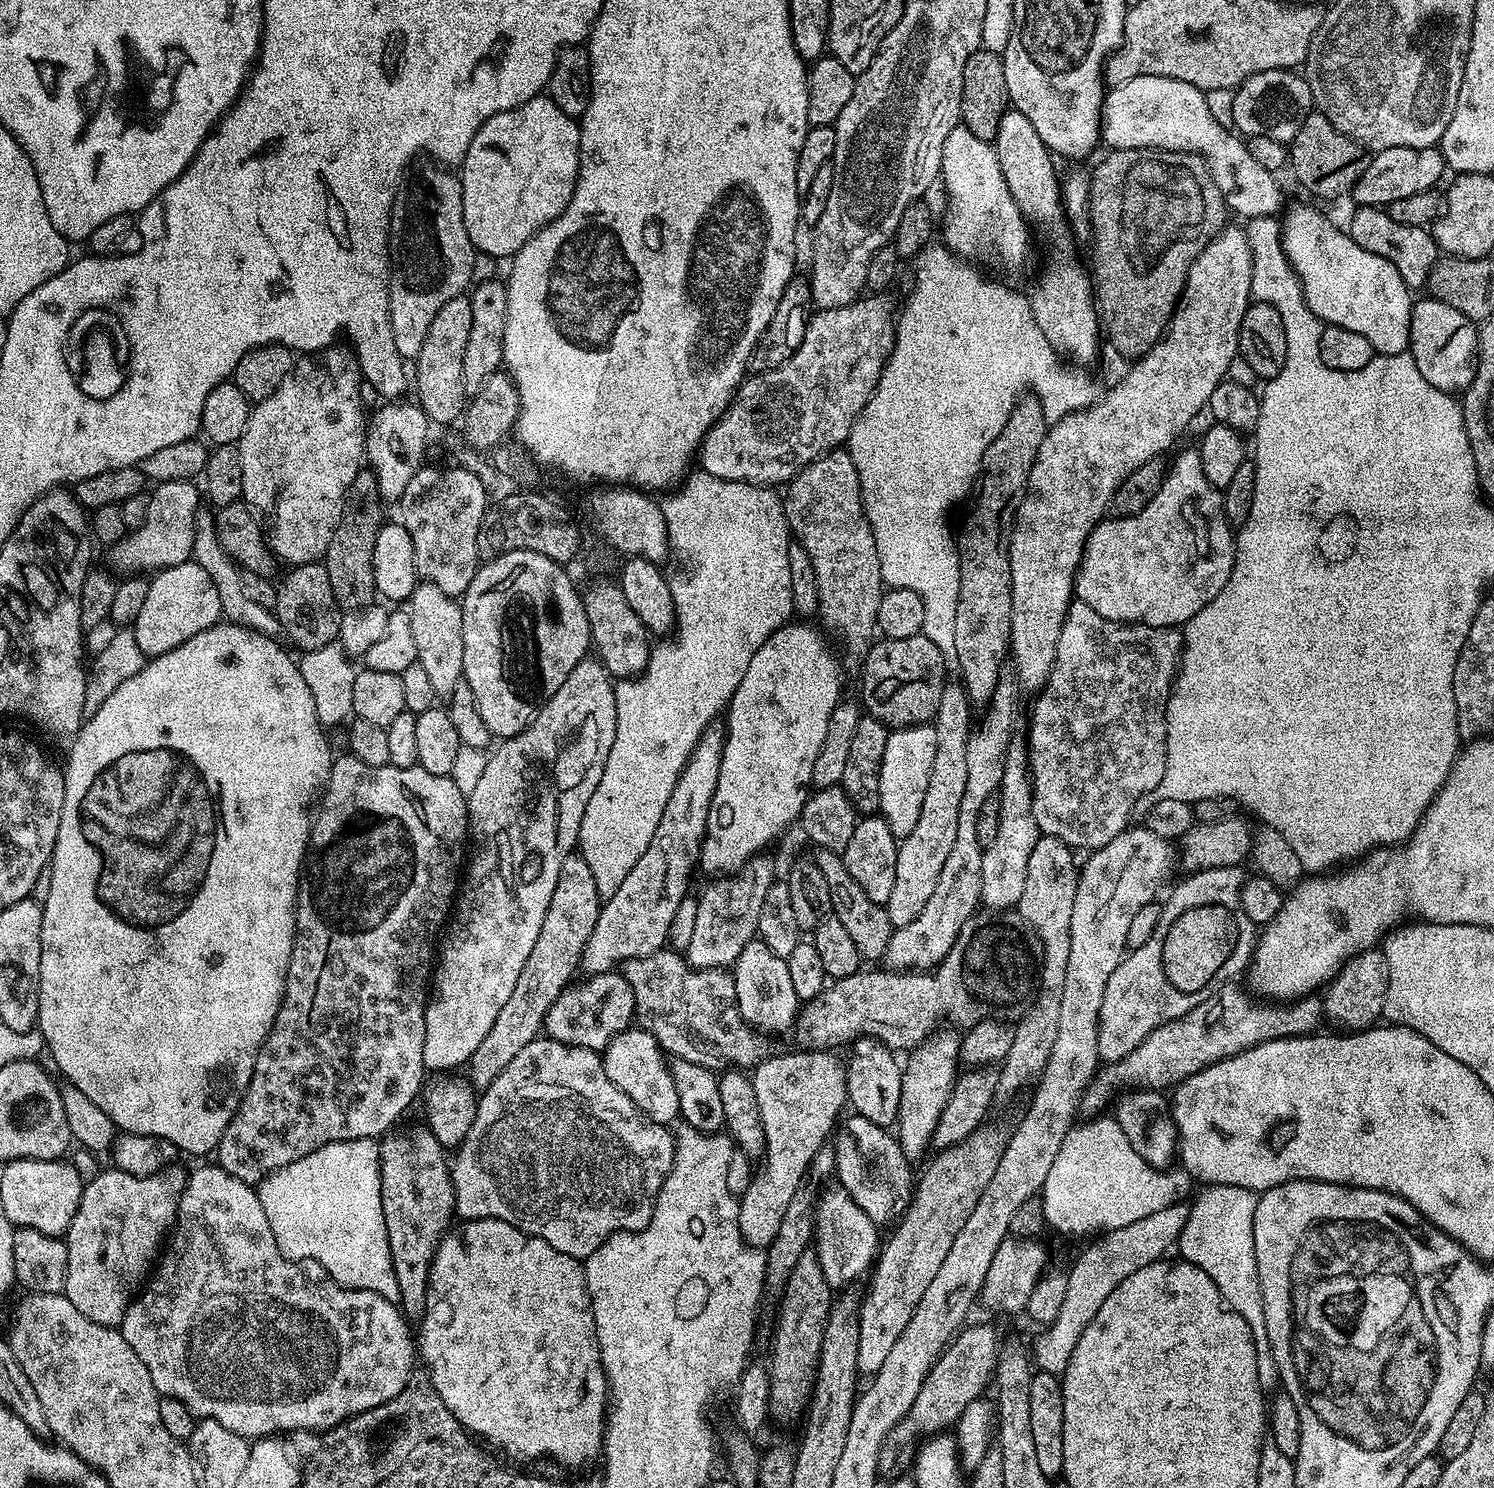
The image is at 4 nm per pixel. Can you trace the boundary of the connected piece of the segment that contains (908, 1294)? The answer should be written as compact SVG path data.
M988 1127L977 1128L962 1142L958 1142L950 1148L941 1149L936 1154L936 1157L929 1162L928 1169L921 1176L919 1173L914 1195L895 1225L896 1233L885 1244L883 1241L870 1273L872 1289L869 1290L868 1297L865 1300L861 1299L858 1304L860 1329L858 1330L856 1370L861 1377L871 1378L876 1375L878 1370L882 1370L882 1362L886 1362L890 1349L893 1348L894 1342L898 1342L906 1322L910 1322L918 1302L922 1302L922 1294L926 1294L926 1286L930 1286L934 1274L938 1274L938 1266L942 1266L942 1258L946 1258L946 1254L950 1254L950 1246L954 1242L958 1230L962 1230L966 1218L970 1218L978 1198L986 1190L986 1182L990 1182L990 1178L994 1178L994 1170L998 1170L998 1162L1008 1145L1009 1133L1003 1132L1000 1128Z

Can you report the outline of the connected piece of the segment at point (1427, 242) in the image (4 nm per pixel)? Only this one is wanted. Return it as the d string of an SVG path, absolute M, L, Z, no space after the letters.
M1363 206L1355 209L1352 221L1346 224L1349 236L1362 246L1362 250L1370 250L1370 254L1378 254L1378 258L1386 258L1395 266L1402 276L1402 282L1413 290L1423 289L1428 282L1430 270L1435 266L1438 259L1436 239L1427 227L1402 226L1402 222L1394 222L1390 214L1384 208L1365 208Z

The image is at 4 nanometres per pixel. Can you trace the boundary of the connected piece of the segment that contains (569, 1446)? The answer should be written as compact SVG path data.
M486 1218L470 1220L459 1226L461 1228L453 1227L445 1234L436 1248L428 1274L424 1314L418 1321L418 1356L421 1361L424 1359L424 1364L428 1367L426 1375L431 1380L434 1390L438 1390L438 1398L446 1402L461 1428L477 1437L485 1436L492 1444L501 1444L505 1454L513 1456L516 1460L540 1460L543 1456L549 1456L568 1468L580 1468L583 1464L590 1463L595 1456L597 1459L604 1447L604 1425L610 1393L608 1379L600 1361L600 1347L592 1313L592 1296L586 1286L583 1263L575 1260L570 1254L562 1254L562 1250L554 1250L550 1242L510 1226L510 1222Z

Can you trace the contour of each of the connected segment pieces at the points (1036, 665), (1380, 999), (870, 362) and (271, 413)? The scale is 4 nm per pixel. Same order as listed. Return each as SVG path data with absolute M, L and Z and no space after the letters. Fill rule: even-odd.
M1225 226L1220 233L1215 236L1212 241L1202 250L1202 254L1198 254L1198 258L1190 266L1188 277L1184 283L1184 292L1180 295L1180 303L1175 312L1172 313L1172 319L1169 320L1167 329L1156 345L1151 348L1145 356L1139 357L1125 372L1124 376L1115 381L1111 385L1112 388L1108 393L1101 395L1088 408L1083 408L1077 412L1068 412L1061 420L1055 421L1049 427L1048 433L1042 438L1042 446L1038 446L1038 458L1034 458L1034 466L1030 470L1030 478L1028 479L1028 489L1022 498L1022 506L1018 506L1018 514L1016 521L1012 527L1012 537L1010 538L1010 578L1012 579L1012 643L1010 645L1011 663L1016 663L1015 679L1018 681L1021 689L1039 690L1043 688L1048 680L1050 670L1054 666L1054 658L1058 650L1058 634L1062 634L1062 622L1068 613L1068 606L1074 599L1076 591L1076 572L1080 569L1080 560L1084 557L1084 547L1090 538L1090 534L1094 530L1094 526L1099 524L1101 520L1109 515L1112 507L1112 499L1118 490L1118 486L1122 486L1122 482L1134 470L1138 470L1138 466L1142 466L1146 462L1163 457L1164 451L1183 434L1188 428L1188 423L1195 418L1201 411L1205 411L1210 394L1214 394L1214 390L1226 379L1230 362L1234 362L1234 358L1240 350L1240 327L1242 326L1242 318L1246 314L1248 305L1252 300L1252 291L1250 290L1250 274L1252 273L1252 255L1250 254L1250 246L1248 239L1244 233L1244 228L1232 228Z
M1379 947L1357 952L1332 977L1323 993L1325 1017L1329 1021L1341 1024L1344 1027L1341 1029L1344 1030L1363 1030L1373 1027L1384 1015L1384 995L1389 982L1390 966Z
M868 294L853 304L813 311L798 350L794 350L782 366L749 375L727 410L705 434L698 453L703 472L730 482L784 486L807 464L825 452L839 449L847 441L862 406L866 406L870 394L874 394L884 363L896 345L894 312L884 305L884 298L880 294Z
M333 346L324 348L321 352L301 355L293 363L292 372L282 382L282 386L278 386L278 390L274 390L274 394L270 394L270 398L259 401L253 407L246 422L246 430L240 435L238 441L240 461L242 462L243 503L251 506L262 517L263 523L266 525L266 543L268 547L271 548L272 554L277 561L284 563L285 560L285 565L288 566L314 564L324 557L327 547L330 545L330 540L334 535L335 527L338 525L338 518L341 517L343 500L346 498L351 483L354 482L354 478L362 470L362 465L366 460L364 455L366 412L364 416L364 404L360 401L360 388L362 389L360 367L356 365L355 355L347 347L344 347L345 349L340 347Z

